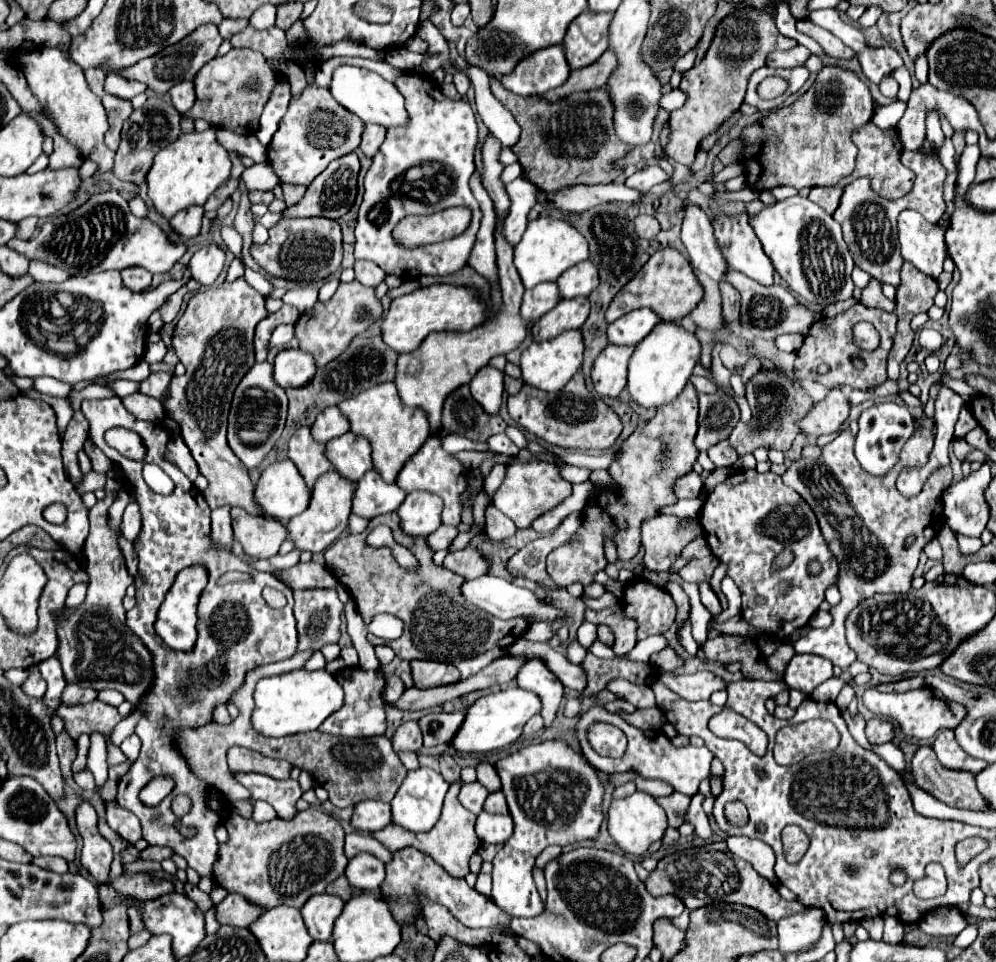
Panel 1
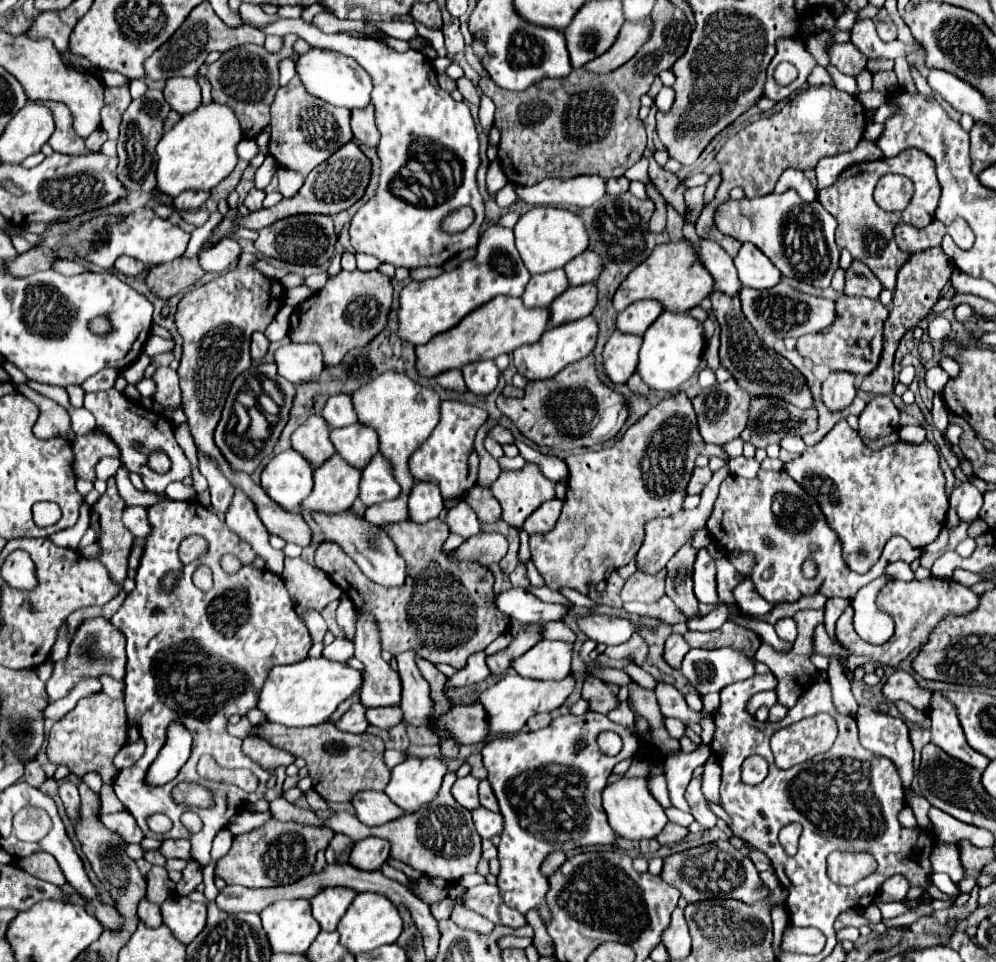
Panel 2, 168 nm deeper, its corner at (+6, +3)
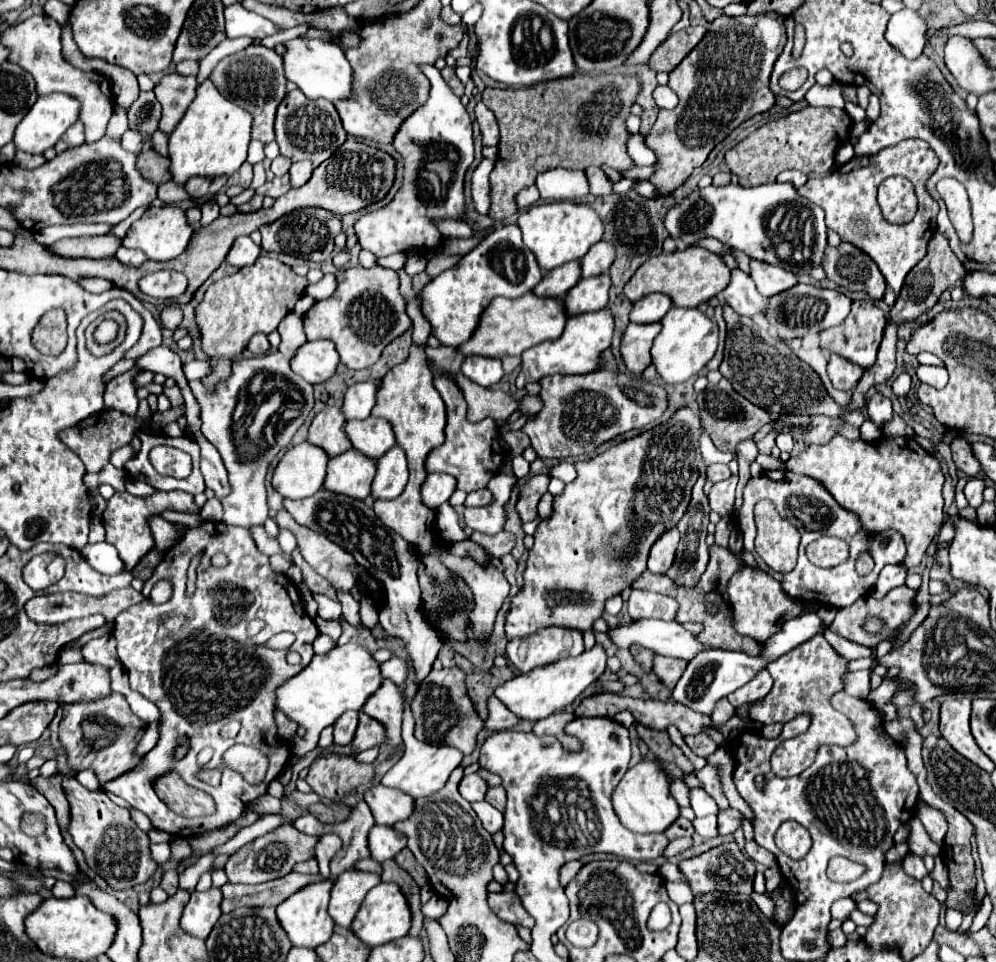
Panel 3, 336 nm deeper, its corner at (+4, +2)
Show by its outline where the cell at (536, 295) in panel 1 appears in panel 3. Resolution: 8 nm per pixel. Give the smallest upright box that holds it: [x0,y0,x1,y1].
[534,261,580,297]

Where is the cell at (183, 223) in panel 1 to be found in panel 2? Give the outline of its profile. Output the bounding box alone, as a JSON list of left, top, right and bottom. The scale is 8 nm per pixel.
[174,190,210,212]

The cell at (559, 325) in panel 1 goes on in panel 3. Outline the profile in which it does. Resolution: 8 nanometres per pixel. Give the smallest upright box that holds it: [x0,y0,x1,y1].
[564,273,612,315]

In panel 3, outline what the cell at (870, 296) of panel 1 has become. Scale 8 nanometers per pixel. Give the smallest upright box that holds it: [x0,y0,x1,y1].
[822,241,886,299]

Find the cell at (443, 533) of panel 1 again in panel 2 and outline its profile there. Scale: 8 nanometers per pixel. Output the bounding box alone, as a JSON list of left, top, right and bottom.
[446,500,480,538]

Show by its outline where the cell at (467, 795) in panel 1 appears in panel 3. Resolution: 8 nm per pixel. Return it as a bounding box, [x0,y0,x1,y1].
[460,773,488,803]

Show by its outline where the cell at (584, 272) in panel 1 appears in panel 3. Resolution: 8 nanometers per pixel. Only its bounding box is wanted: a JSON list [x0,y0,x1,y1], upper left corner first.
[582,241,616,277]

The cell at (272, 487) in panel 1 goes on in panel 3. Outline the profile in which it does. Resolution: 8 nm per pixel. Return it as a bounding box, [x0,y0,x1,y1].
[272,441,328,499]

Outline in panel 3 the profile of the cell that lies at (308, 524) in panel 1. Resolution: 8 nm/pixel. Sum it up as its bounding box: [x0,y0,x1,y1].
[324,449,376,499]

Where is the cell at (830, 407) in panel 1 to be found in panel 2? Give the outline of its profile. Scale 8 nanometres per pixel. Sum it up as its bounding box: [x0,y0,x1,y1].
[822,372,856,412]

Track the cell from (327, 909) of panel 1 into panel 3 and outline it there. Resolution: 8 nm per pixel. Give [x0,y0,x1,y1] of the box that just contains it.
[330,869,382,927]

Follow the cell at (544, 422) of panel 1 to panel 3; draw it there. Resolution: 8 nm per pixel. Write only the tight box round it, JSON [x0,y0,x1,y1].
[524,349,668,459]

